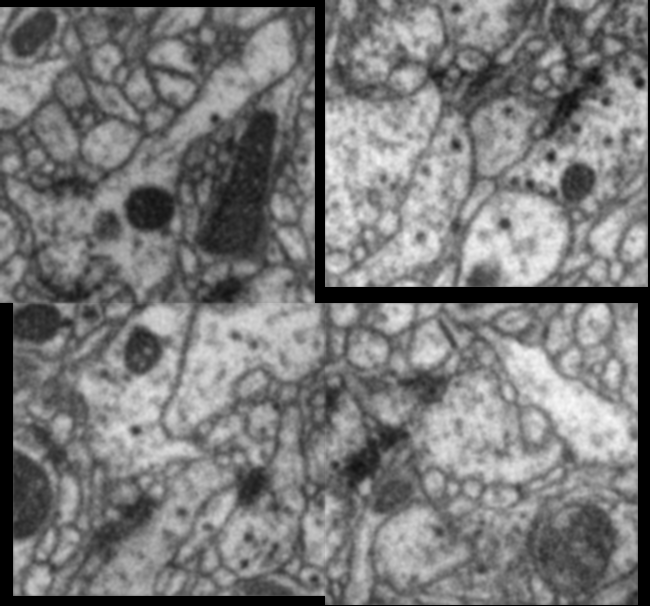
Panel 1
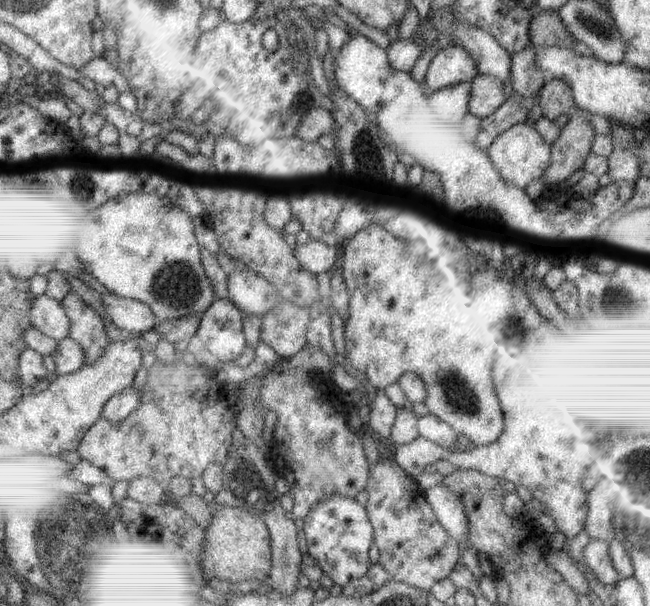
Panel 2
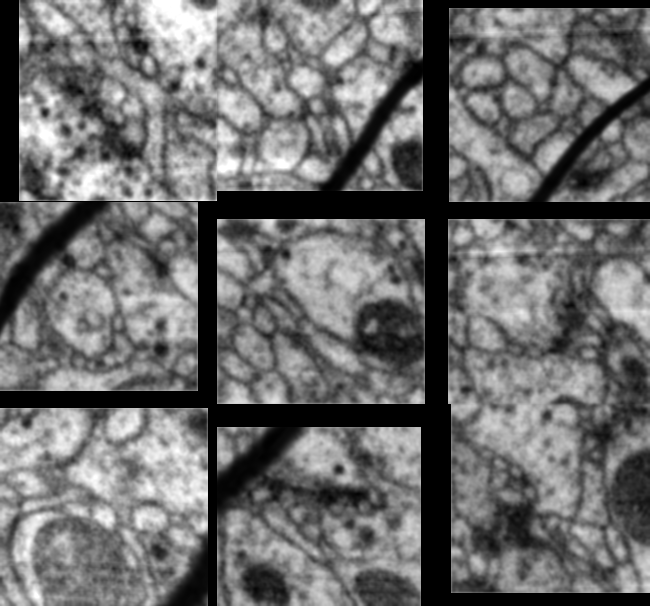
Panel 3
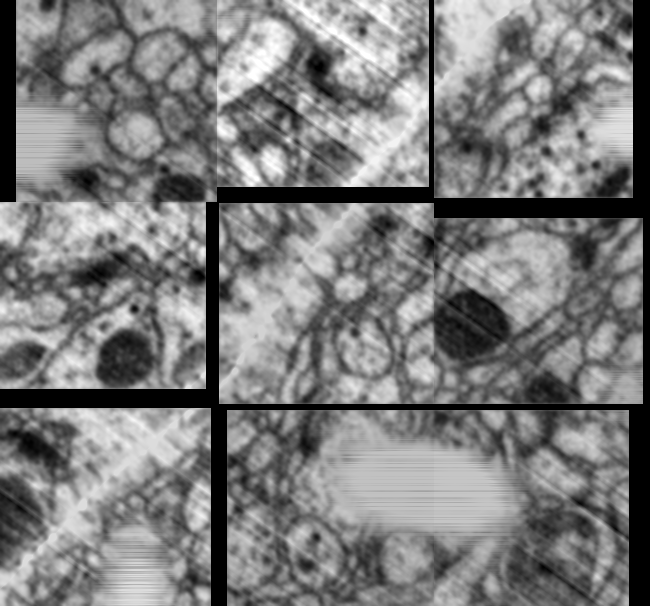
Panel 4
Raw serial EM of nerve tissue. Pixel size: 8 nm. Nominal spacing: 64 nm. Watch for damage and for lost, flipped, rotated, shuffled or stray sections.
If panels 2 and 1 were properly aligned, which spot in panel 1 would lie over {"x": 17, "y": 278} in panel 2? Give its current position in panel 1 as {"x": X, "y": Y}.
{"x": 639, "y": 266}

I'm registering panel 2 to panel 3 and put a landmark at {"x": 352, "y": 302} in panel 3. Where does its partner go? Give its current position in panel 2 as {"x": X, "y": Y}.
{"x": 142, "y": 265}

